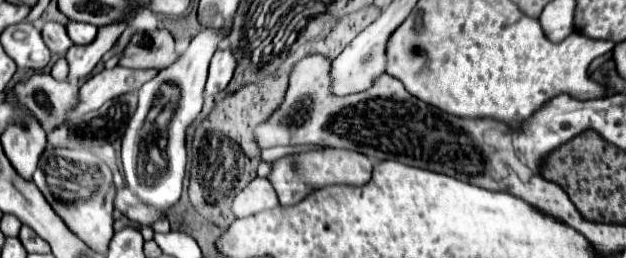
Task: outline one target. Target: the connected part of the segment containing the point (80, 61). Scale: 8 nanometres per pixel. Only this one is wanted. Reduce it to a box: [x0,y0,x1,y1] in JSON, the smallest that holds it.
[65,23,127,79]

